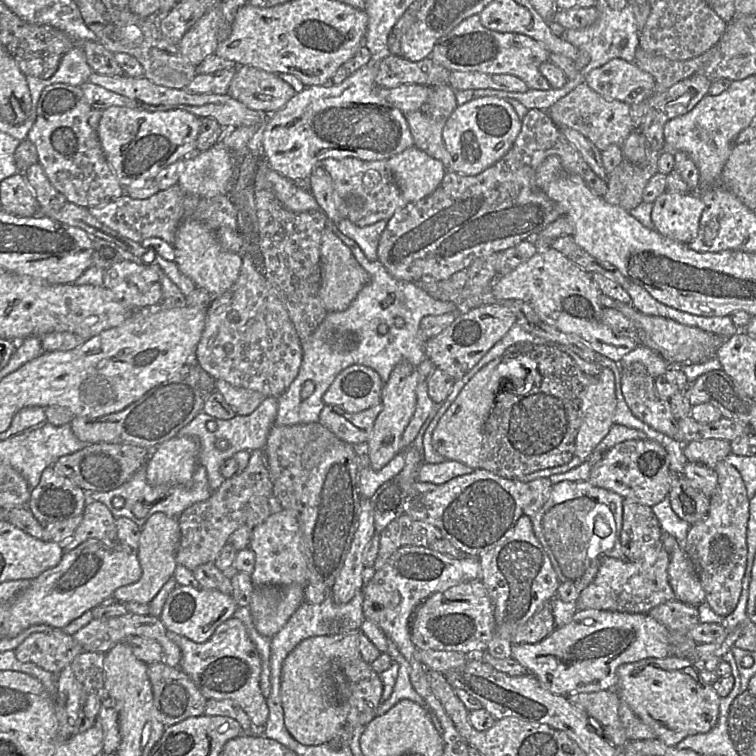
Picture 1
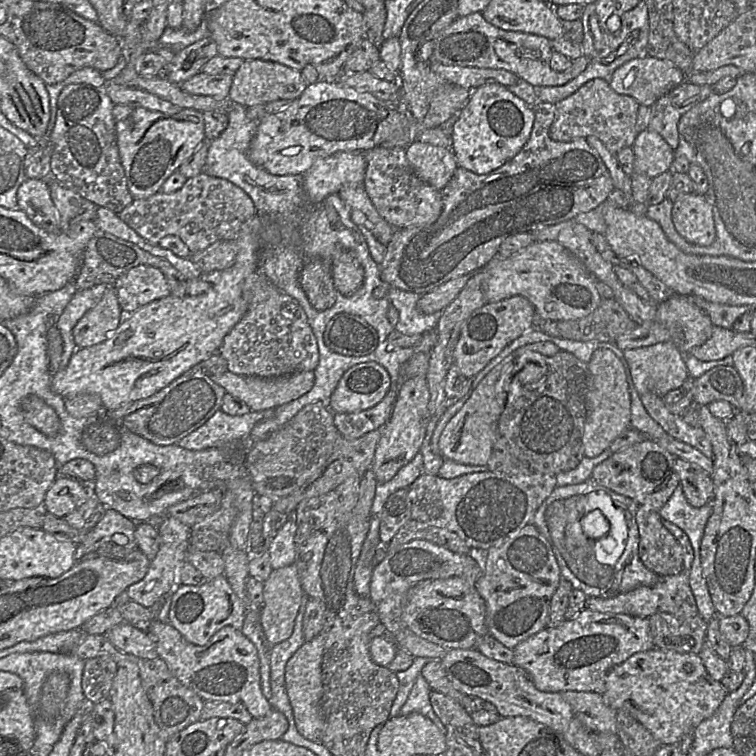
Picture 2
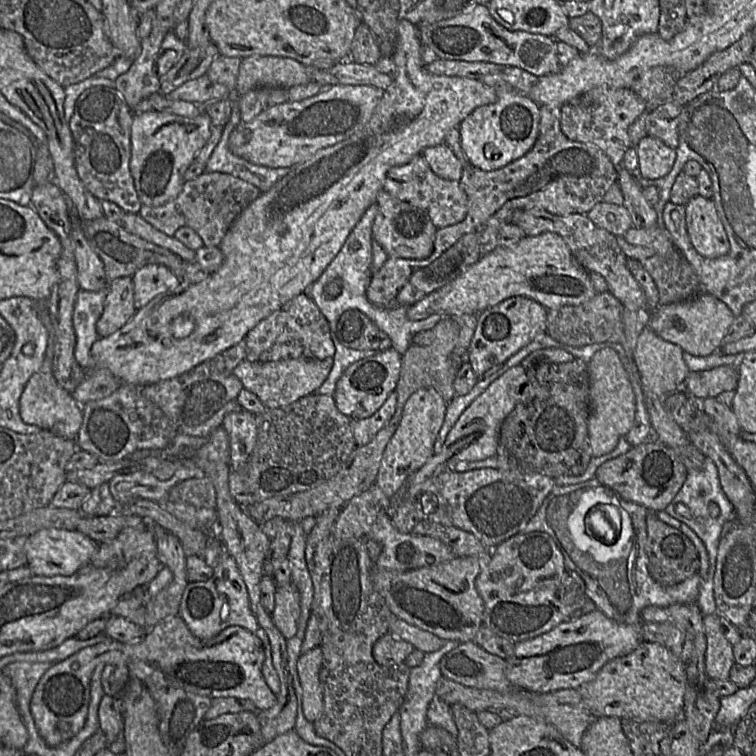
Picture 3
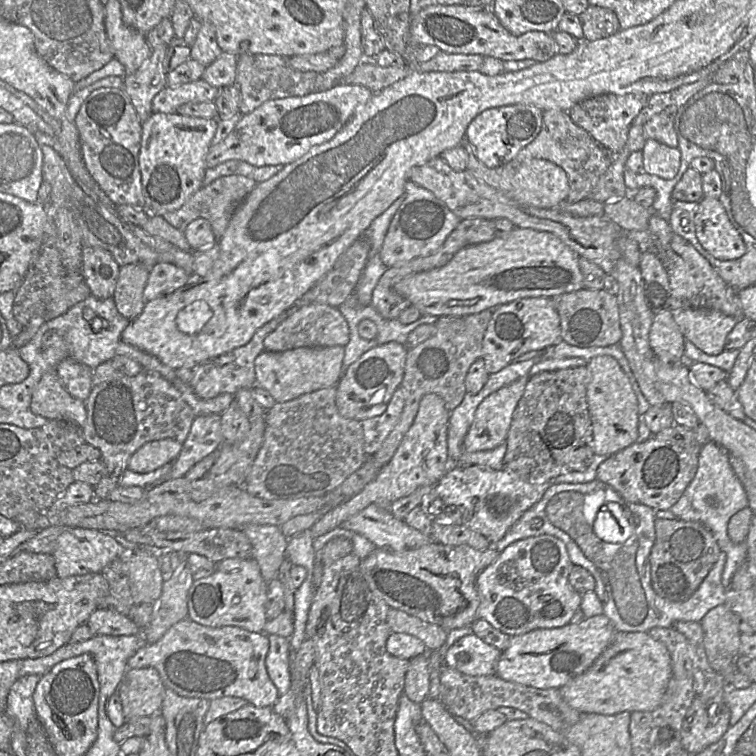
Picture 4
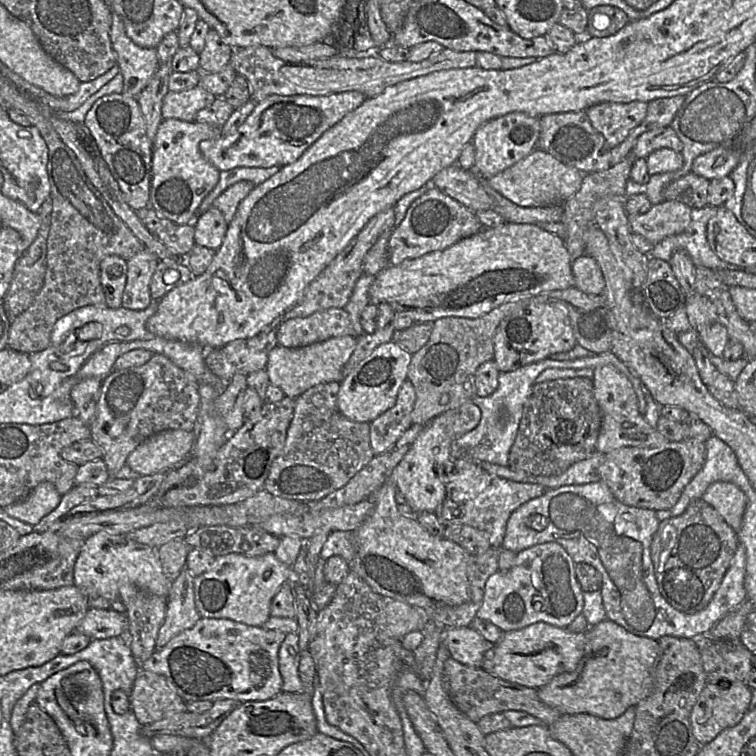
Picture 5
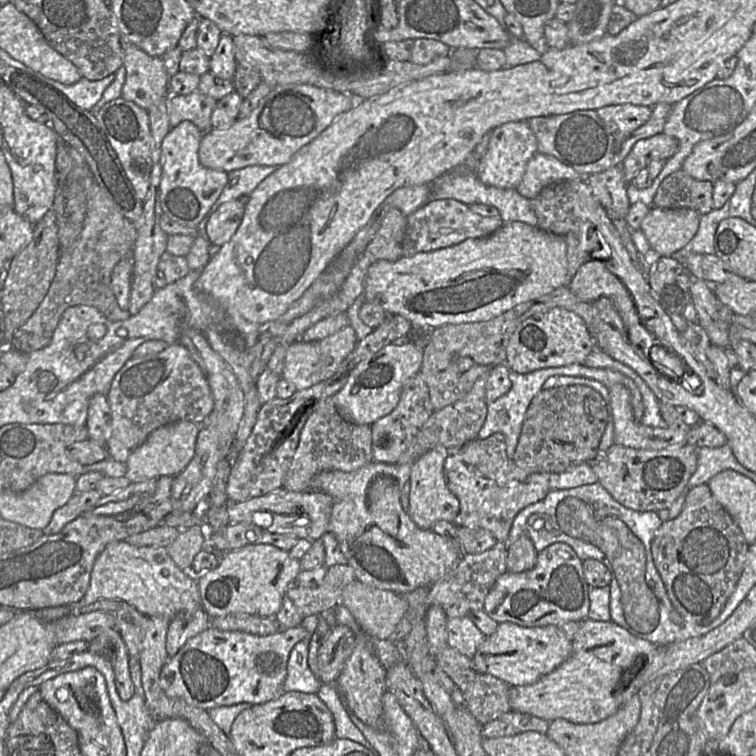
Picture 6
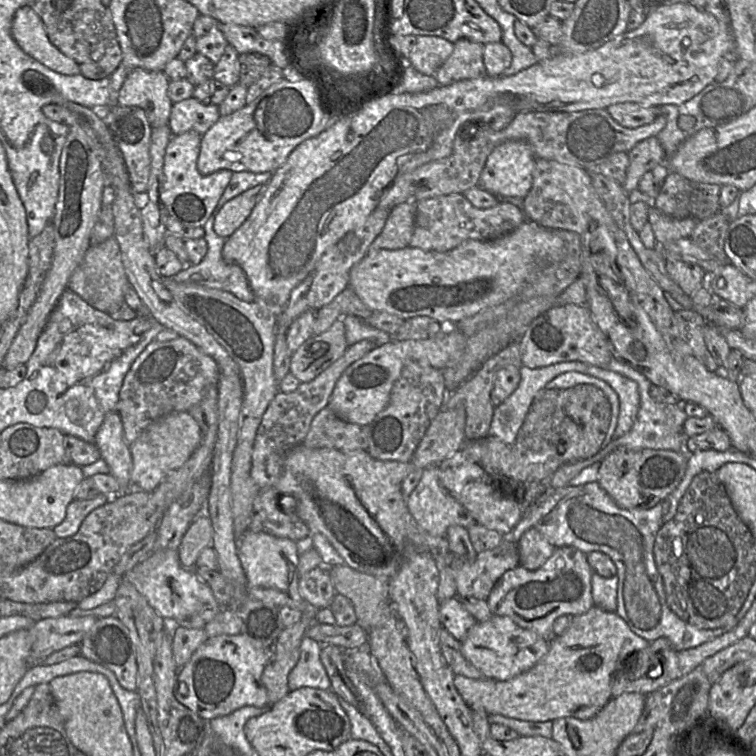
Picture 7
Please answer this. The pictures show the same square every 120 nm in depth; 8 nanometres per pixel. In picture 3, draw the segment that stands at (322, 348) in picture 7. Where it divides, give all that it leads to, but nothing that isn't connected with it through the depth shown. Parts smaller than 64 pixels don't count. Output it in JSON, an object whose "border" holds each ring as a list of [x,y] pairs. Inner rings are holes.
{"border":[[[333,357],[323,360],[315,358],[298,358],[273,362],[242,361],[233,370],[233,374],[248,390],[261,400],[266,409],[274,409],[314,393],[326,380],[333,366]]]}

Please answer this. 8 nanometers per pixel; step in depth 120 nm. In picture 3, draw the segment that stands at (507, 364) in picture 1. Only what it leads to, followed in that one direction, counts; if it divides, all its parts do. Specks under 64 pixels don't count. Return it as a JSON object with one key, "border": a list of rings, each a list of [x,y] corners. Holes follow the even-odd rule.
{"border":[[[521,364],[509,368],[494,380],[461,414],[448,433],[441,452],[433,455],[409,477],[405,498],[415,500],[423,488],[428,487],[439,474],[452,469],[459,461],[481,461],[496,456],[501,426],[515,408],[526,383],[527,373]]]}

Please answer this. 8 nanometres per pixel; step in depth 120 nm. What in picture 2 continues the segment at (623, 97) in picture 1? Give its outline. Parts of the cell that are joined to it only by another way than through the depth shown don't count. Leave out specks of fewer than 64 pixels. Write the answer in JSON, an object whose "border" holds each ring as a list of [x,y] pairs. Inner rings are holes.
{"border":[[[639,56],[630,59],[618,67],[608,82],[610,87],[618,94],[631,96],[639,102],[639,104],[650,107],[662,95],[683,83],[683,73],[681,69],[668,60]]]}

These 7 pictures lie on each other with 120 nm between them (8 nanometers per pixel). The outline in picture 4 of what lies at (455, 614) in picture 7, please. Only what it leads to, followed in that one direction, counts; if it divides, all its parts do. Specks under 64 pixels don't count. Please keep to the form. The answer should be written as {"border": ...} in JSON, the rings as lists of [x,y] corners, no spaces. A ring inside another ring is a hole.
{"border":[[[472,633],[447,650],[443,665],[468,676],[496,675],[496,665],[500,657],[500,650]]]}

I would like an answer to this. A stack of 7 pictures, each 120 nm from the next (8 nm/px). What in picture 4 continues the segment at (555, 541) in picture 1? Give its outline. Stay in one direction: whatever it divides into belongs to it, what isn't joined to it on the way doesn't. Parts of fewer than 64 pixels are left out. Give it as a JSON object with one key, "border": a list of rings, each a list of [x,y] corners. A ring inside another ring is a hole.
{"border":[[[597,479],[581,484],[553,484],[550,485],[544,496],[528,509],[521,518],[509,529],[506,535],[496,544],[491,544],[494,549],[501,553],[509,545],[530,537],[551,535],[561,540],[568,552],[570,561],[575,566],[585,568],[595,579],[594,592],[597,594],[605,615],[619,632],[649,632],[652,628],[672,628],[677,622],[700,622],[703,617],[716,606],[723,605],[726,598],[726,587],[722,582],[722,574],[726,563],[726,555],[721,551],[721,555],[714,564],[708,575],[700,584],[698,589],[686,601],[675,602],[659,596],[651,584],[651,569],[649,557],[655,541],[655,510],[643,504],[634,504],[624,501],[619,494],[610,486],[598,481]],[[608,503],[616,503],[624,511],[624,521],[626,527],[620,528],[617,524],[610,521],[610,516],[604,520],[611,527],[612,542],[602,541],[594,532],[594,523],[599,511]]]}

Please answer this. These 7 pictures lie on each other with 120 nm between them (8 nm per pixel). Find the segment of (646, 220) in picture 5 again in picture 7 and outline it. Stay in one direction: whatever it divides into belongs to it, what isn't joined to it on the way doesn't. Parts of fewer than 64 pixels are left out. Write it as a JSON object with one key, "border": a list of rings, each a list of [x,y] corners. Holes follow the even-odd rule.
{"border":[[[656,207],[648,211],[648,222],[652,226],[657,246],[689,238],[698,221],[700,220],[691,217],[682,219],[670,217]]]}

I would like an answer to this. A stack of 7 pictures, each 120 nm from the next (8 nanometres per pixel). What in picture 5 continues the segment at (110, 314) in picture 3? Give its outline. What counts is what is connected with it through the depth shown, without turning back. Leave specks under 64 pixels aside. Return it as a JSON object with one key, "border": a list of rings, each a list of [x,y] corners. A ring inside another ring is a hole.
{"border":[[[145,248],[127,261],[127,281],[122,307],[143,310],[155,301],[151,296],[150,283],[159,261],[155,253]]]}

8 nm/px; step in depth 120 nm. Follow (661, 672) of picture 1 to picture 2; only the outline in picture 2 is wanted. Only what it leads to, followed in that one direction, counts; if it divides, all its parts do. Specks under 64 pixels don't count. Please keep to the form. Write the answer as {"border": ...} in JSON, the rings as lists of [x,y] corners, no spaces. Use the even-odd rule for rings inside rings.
{"border":[[[654,647],[638,652],[614,667],[607,675],[602,696],[610,708],[629,712],[652,734],[660,746],[665,746],[680,742],[685,735],[692,734],[698,725],[716,712],[727,694],[721,682],[709,676],[698,655],[681,654]]]}

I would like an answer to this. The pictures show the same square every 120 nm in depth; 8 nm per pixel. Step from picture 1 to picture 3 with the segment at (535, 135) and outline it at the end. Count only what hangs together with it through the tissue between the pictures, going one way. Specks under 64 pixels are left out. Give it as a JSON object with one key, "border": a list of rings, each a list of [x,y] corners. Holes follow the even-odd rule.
{"border":[[[539,105],[539,132],[533,146],[520,158],[506,166],[492,171],[484,171],[467,165],[463,168],[460,186],[468,199],[468,210],[465,219],[459,223],[437,229],[433,252],[423,259],[388,257],[384,265],[372,274],[366,291],[368,300],[382,309],[397,309],[410,306],[426,295],[438,290],[454,280],[469,266],[492,252],[498,246],[500,229],[511,222],[516,210],[540,209],[553,215],[587,214],[603,197],[611,185],[617,182],[618,173],[608,156],[593,144],[572,141],[560,128],[560,107],[556,105]]]}

